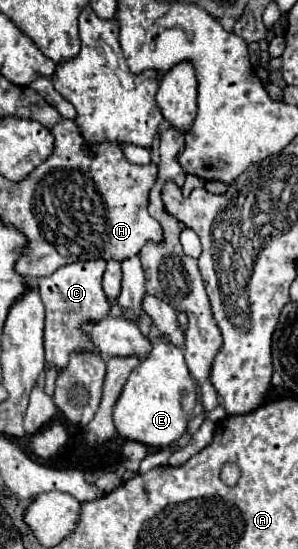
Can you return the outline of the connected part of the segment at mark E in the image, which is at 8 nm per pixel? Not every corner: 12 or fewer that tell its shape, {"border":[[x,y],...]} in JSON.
{"border":[[157,340],[115,404],[117,432],[151,448],[183,436],[197,385]]}

